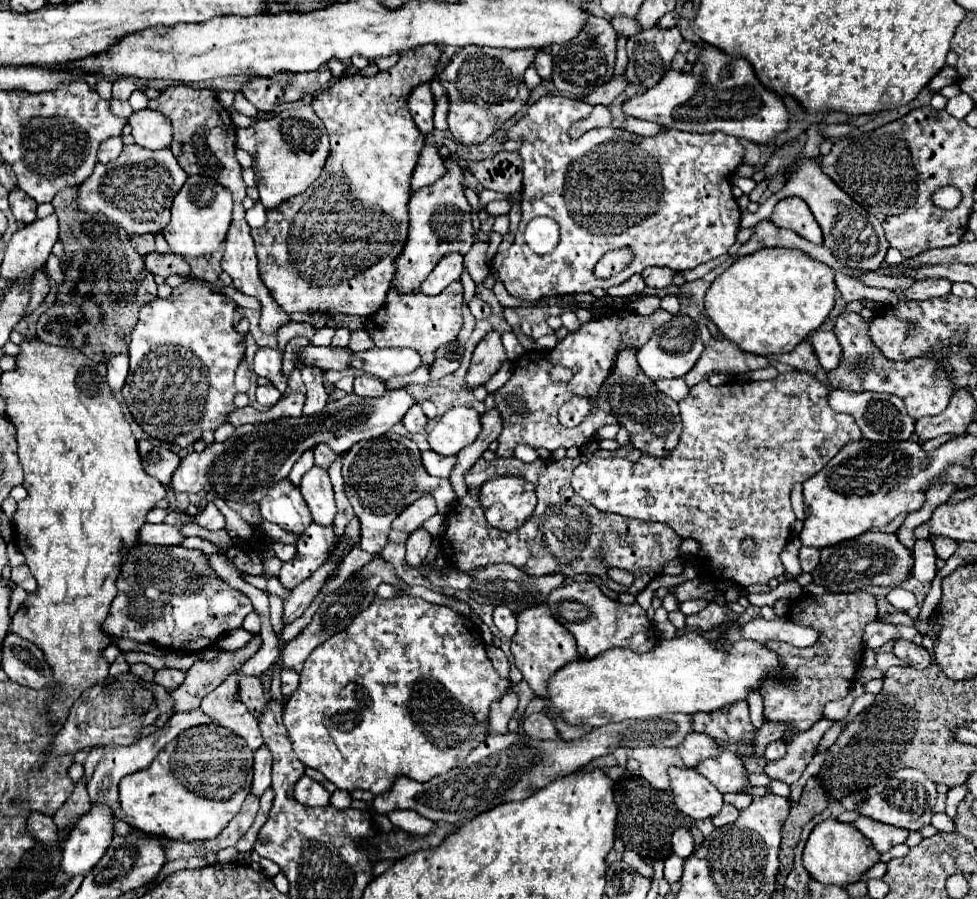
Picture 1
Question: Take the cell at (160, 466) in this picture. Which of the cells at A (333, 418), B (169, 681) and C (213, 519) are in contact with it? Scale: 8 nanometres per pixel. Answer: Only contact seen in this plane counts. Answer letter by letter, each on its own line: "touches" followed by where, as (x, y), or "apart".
A: touches (173, 472)
B: apart
C: apart

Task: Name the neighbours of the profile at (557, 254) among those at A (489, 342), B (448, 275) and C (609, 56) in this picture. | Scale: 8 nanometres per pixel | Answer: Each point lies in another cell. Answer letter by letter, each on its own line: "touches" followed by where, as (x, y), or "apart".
A: apart
B: apart
C: touches (568, 95)

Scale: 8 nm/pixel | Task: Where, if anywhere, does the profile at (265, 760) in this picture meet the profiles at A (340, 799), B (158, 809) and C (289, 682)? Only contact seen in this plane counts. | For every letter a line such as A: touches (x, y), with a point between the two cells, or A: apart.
A: apart
B: touches (252, 770)
C: apart

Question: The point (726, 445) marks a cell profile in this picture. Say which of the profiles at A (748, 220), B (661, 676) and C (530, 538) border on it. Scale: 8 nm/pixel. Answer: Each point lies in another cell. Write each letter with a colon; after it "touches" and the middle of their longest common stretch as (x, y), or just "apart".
A: apart
B: apart
C: touches (617, 513)

